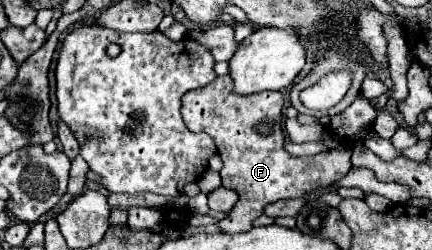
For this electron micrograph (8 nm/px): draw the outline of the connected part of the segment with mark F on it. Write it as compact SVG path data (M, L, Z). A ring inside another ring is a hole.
M218 76L214 84L200 88L198 92L188 92L182 98L182 116L190 132L206 132L224 162L220 176L222 186L238 194L238 202L217 224L203 227L209 234L226 232L236 234L252 228L252 220L264 212L264 206L280 198L302 198L306 192L316 188L328 188L340 178L344 178L350 168L352 148L338 146L330 152L318 156L290 156L284 150L284 98L280 92L254 92L238 94L234 92L234 82L230 76Z

